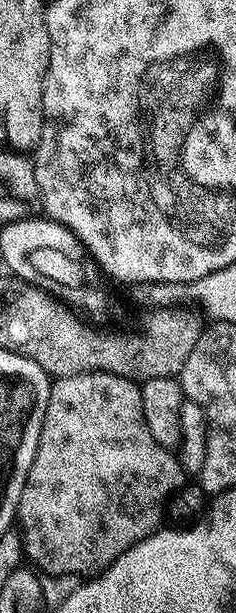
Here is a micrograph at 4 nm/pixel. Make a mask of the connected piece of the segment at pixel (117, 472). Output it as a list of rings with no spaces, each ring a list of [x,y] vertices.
[[[83,373],[55,378],[50,387],[50,399],[46,403],[46,415],[42,419],[42,435],[38,435],[38,451],[34,455],[34,463],[30,463],[30,471],[26,475],[26,483],[22,487],[22,495],[16,508],[18,527],[24,538],[24,556],[29,562],[33,561],[31,564],[41,574],[62,576],[72,573],[79,579],[91,579],[109,569],[130,547],[161,528],[168,501],[180,488],[185,477],[179,456],[173,450],[159,445],[154,435],[150,435],[150,427],[146,427],[146,415],[142,415],[142,391],[137,382],[109,373]]]

